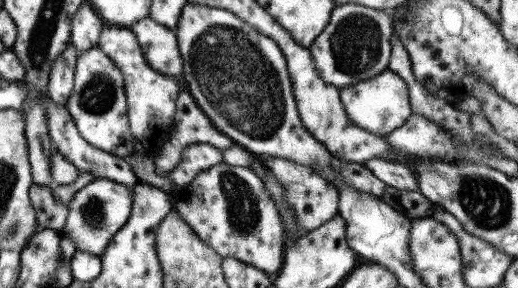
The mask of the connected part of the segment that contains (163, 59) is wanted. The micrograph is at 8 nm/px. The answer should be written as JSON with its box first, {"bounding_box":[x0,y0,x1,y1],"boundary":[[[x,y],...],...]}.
{"bounding_box":[129,16,187,92],"boundary":[[[147,16],[129,26],[143,50],[148,63],[157,73],[174,79],[179,92],[187,91],[183,71],[183,57],[179,50],[175,30],[171,30]]]}

